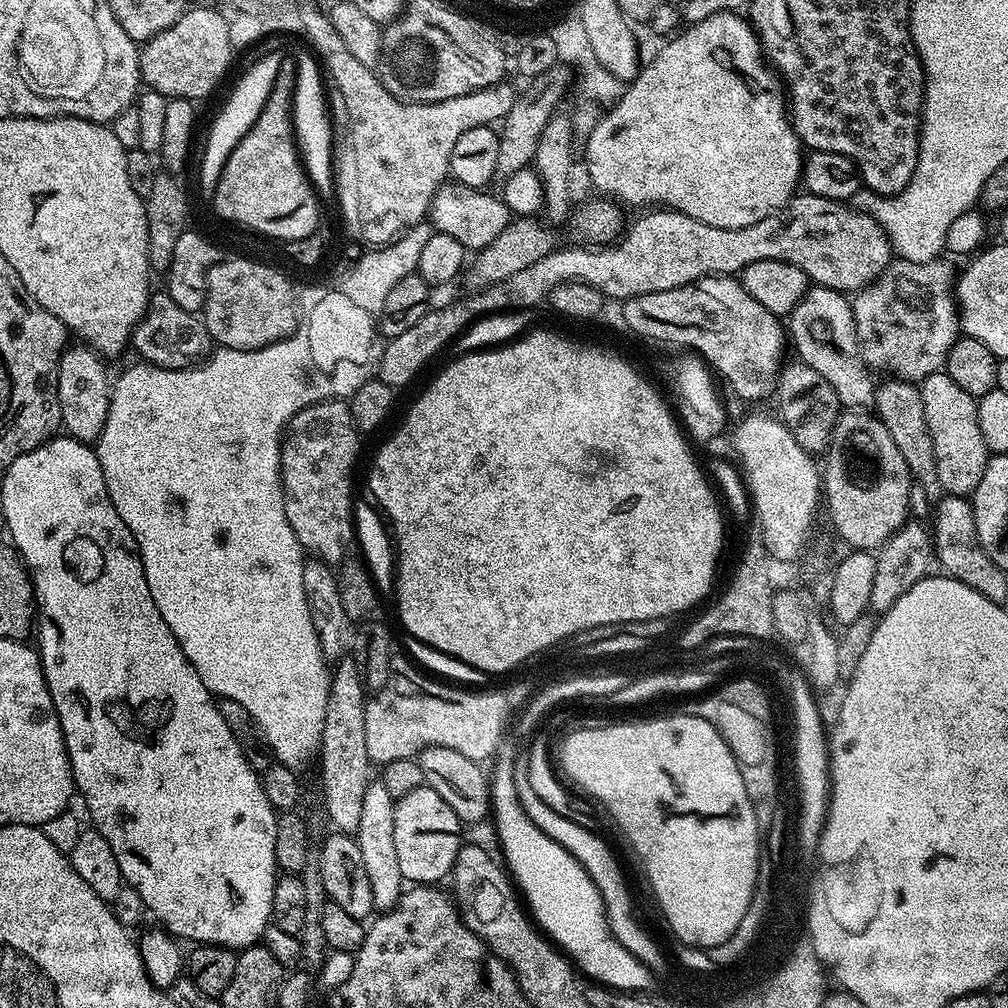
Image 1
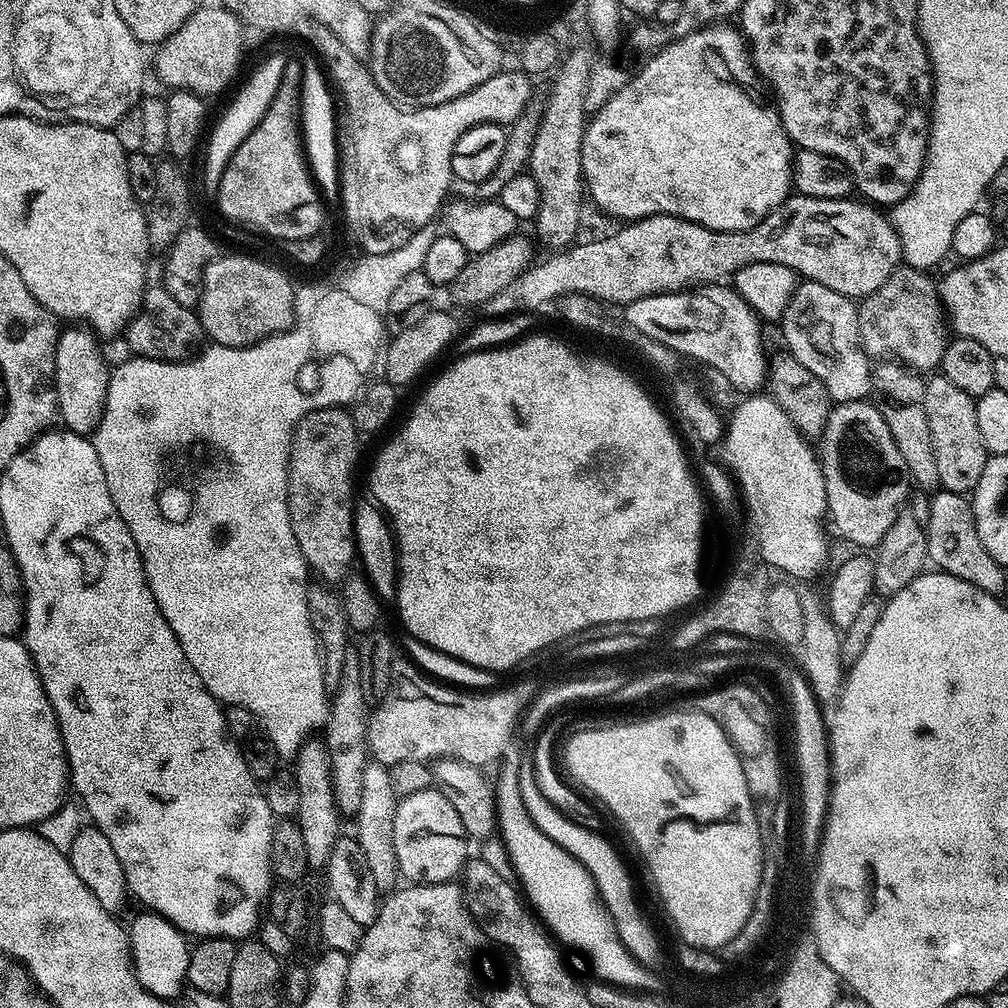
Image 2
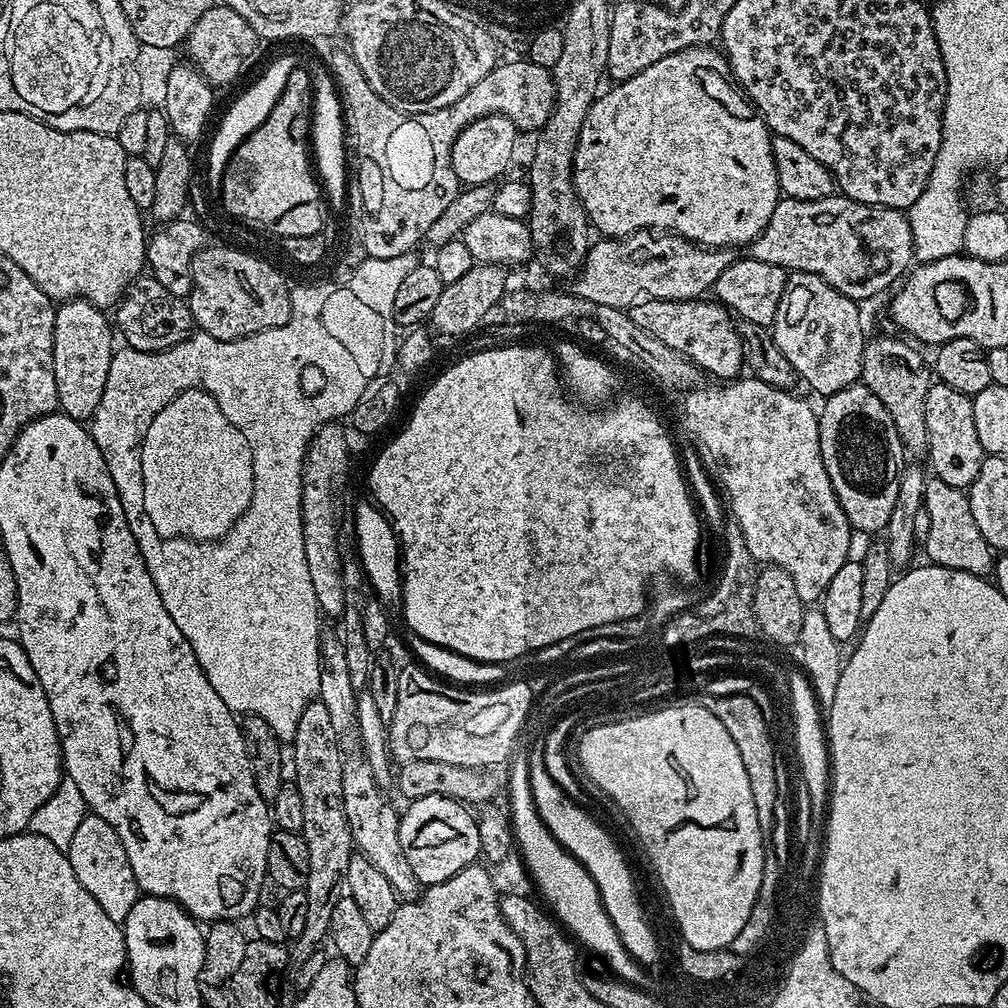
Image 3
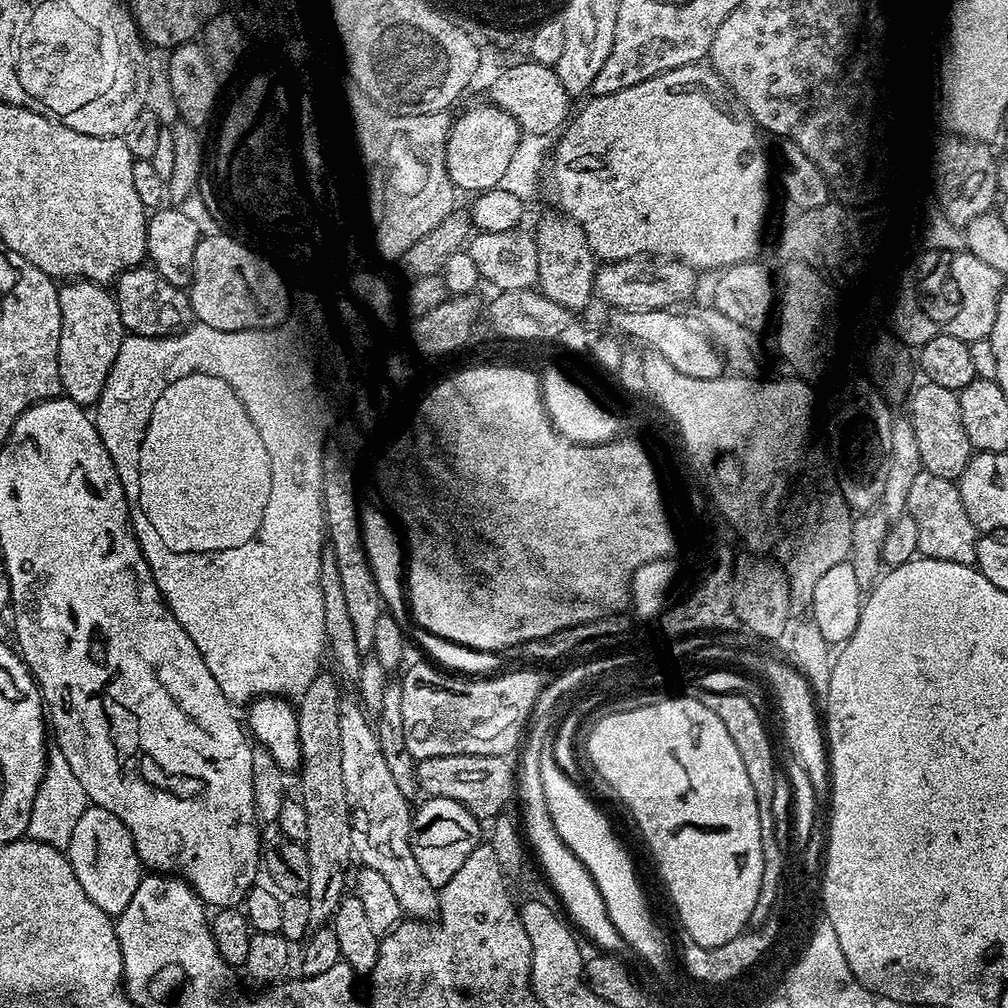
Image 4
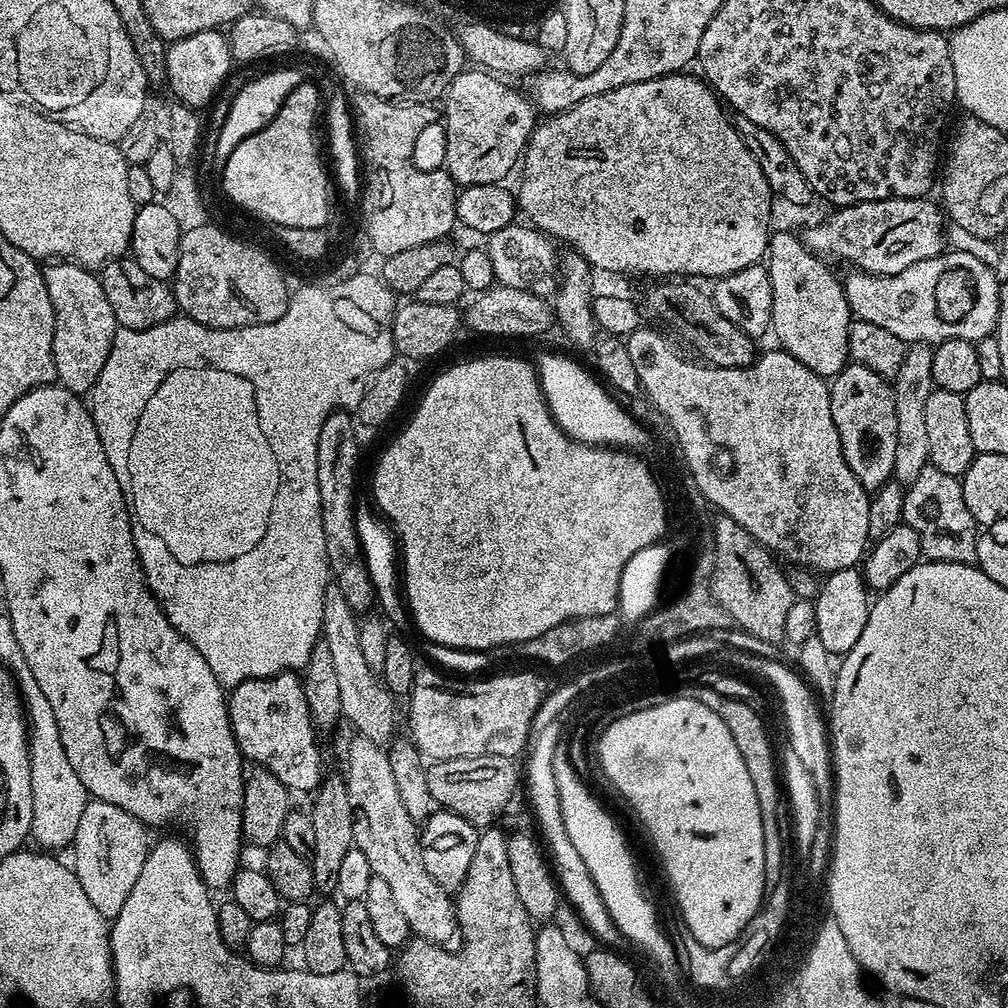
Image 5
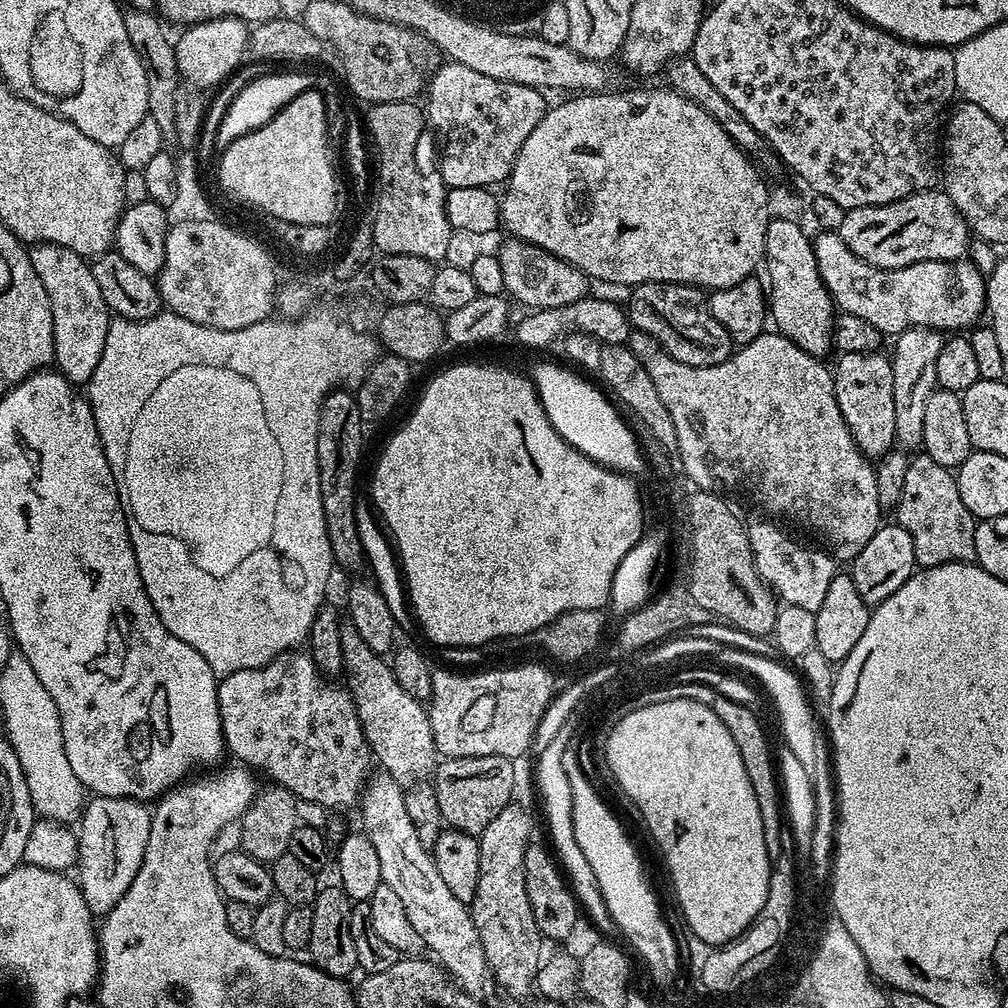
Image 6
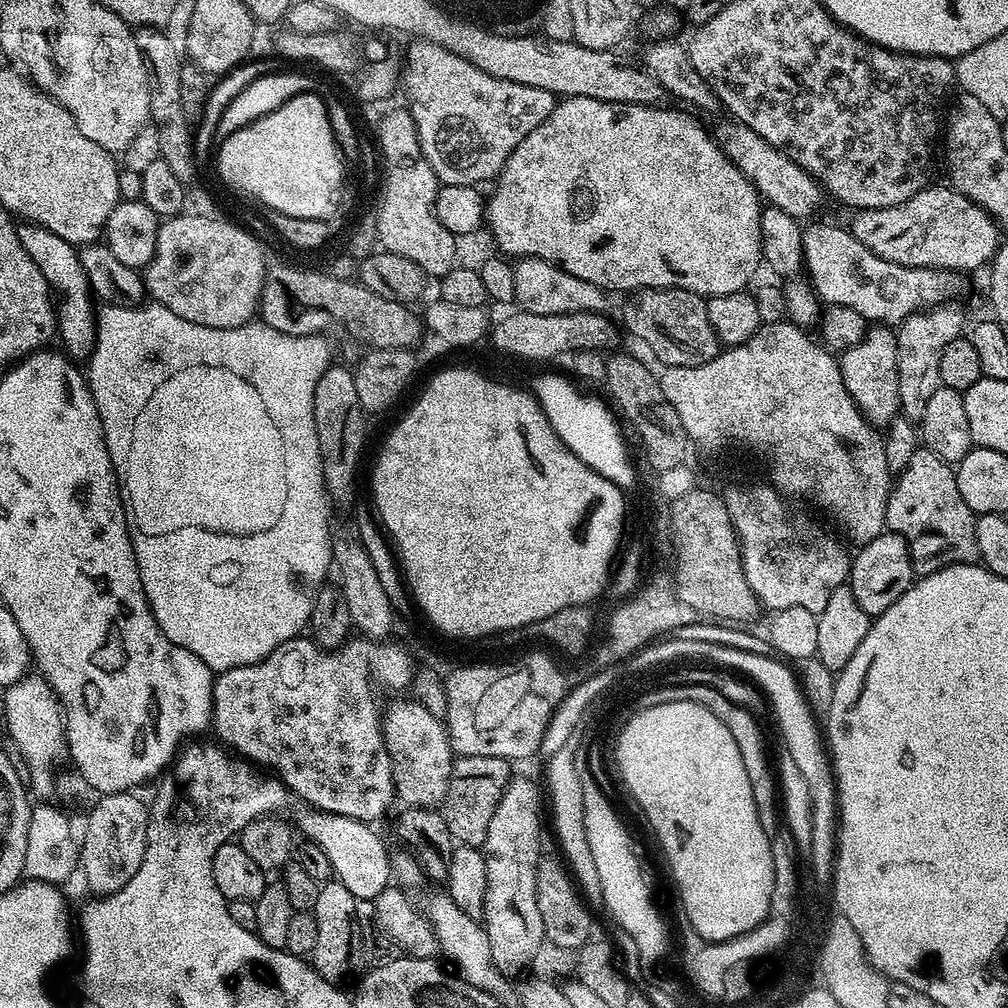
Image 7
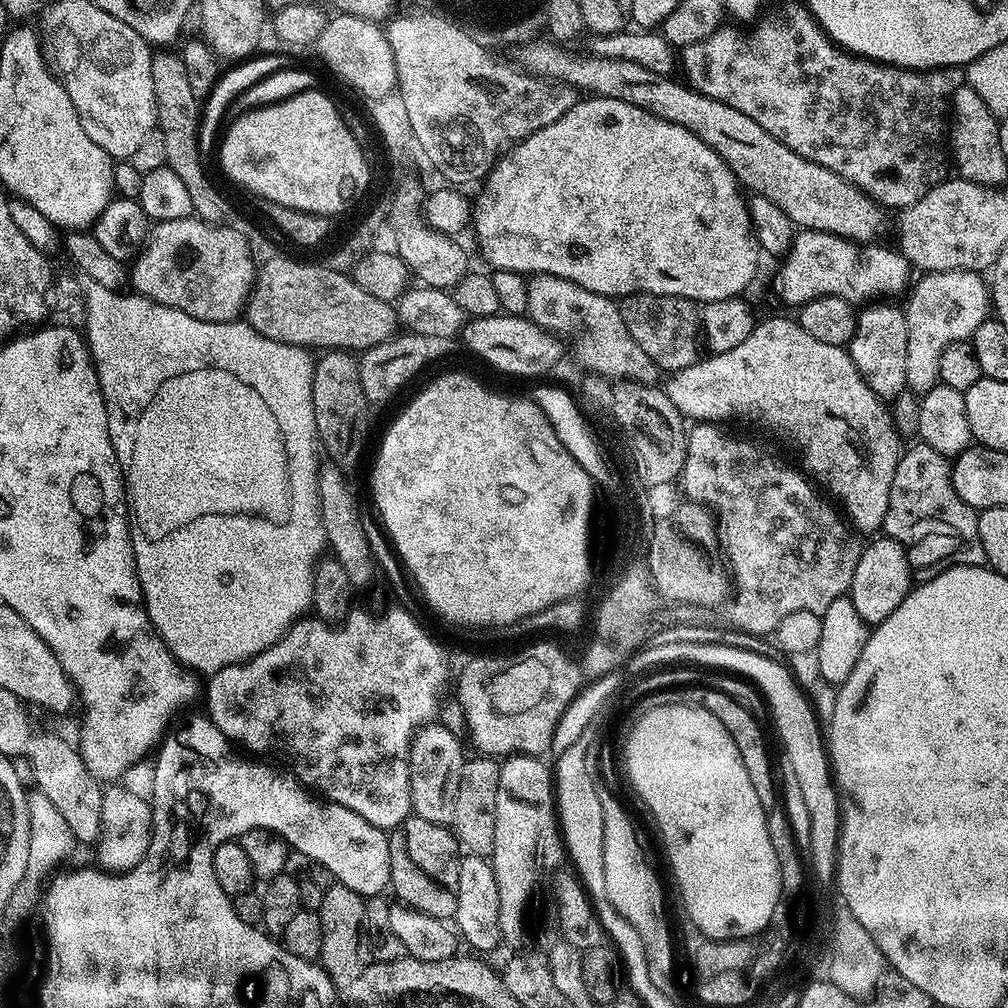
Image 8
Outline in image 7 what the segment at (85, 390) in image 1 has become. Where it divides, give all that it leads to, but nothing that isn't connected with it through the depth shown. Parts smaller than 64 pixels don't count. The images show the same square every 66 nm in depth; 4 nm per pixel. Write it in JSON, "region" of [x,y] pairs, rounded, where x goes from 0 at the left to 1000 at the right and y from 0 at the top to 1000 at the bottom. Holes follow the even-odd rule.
{"region":[[[20,220],[16,222],[16,235],[22,240],[22,248],[34,256],[38,268],[46,276],[49,287],[58,295],[58,309],[56,311],[56,323],[58,337],[61,337],[63,348],[72,358],[83,359],[91,352],[95,342],[95,311],[91,285],[87,283],[85,268],[79,259],[76,243],[65,240],[65,236],[58,236],[50,228],[40,222]]]}

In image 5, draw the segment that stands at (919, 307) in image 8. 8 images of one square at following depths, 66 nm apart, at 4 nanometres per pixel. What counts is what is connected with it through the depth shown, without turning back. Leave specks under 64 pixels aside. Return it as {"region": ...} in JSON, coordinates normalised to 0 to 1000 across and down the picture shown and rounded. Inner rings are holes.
{"region":[[[915,340],[904,342],[898,348],[897,358],[887,370],[885,386],[891,415],[891,446],[887,450],[887,469],[890,473],[904,474],[915,470],[915,466],[922,463],[923,435],[919,431],[919,395],[923,395],[926,384],[925,345]]]}

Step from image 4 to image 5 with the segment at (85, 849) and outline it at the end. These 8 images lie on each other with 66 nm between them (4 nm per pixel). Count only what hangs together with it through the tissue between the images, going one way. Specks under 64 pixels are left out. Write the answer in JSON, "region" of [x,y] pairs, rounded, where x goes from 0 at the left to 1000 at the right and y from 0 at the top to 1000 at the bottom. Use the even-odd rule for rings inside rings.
{"region":[[[88,793],[87,799],[78,813],[76,826],[69,838],[71,845],[70,856],[77,875],[81,875],[81,883],[85,883],[85,891],[89,891],[89,899],[97,903],[105,911],[114,911],[125,899],[125,891],[129,891],[129,883],[133,883],[133,875],[137,875],[137,867],[141,867],[141,859],[147,850],[149,840],[148,822],[133,808],[125,808],[119,800],[113,800],[109,796]]]}

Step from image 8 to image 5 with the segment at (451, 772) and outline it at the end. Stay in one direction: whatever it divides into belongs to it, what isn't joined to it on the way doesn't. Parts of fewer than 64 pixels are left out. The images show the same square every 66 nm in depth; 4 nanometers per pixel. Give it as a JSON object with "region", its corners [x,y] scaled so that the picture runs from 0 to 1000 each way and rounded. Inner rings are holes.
{"region":[[[326,581],[321,587],[317,625],[319,635],[327,644],[331,656],[340,713],[342,715],[345,713],[353,721],[352,725],[356,729],[362,730],[367,736],[381,740],[394,729],[393,698],[395,694],[381,680],[380,674],[363,661],[356,636],[357,618],[354,608],[350,607],[343,593],[339,593],[339,585]]]}

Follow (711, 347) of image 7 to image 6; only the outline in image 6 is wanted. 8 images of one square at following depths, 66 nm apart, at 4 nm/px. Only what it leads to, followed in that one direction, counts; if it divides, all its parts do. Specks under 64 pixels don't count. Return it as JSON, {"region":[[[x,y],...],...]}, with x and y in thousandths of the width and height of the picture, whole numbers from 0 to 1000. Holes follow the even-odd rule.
{"region":[[[641,280],[630,283],[624,290],[627,290],[621,301],[624,322],[652,337],[654,348],[689,365],[712,363],[725,355],[727,335],[702,307],[702,294],[695,287],[688,286],[686,282]]]}

